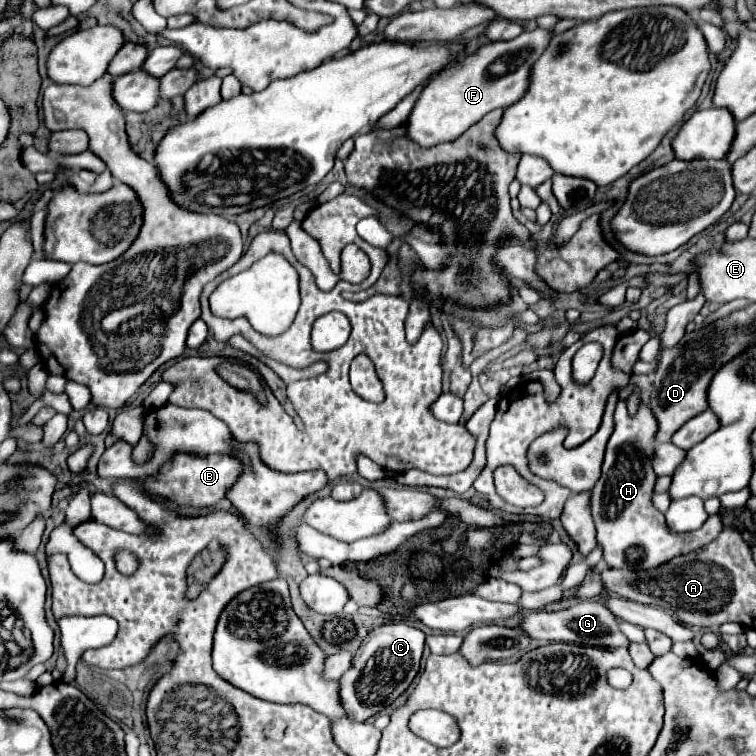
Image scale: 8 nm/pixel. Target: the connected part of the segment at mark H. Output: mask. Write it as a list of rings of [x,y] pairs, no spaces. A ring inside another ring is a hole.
[[[625,400],[617,402],[615,408],[615,430],[607,442],[603,474],[591,488],[591,516],[597,530],[597,544],[603,550],[603,560],[615,570],[653,570],[669,562],[675,556],[685,556],[701,546],[715,540],[723,522],[721,516],[709,516],[701,528],[675,534],[667,528],[665,518],[651,506],[651,490],[655,484],[655,474],[651,472],[651,452],[655,438],[655,418],[647,406],[639,408],[639,416],[629,416]]]

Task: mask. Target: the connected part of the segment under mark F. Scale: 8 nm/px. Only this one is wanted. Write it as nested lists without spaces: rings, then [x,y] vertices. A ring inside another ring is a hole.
[[[537,28],[533,32],[523,32],[509,42],[489,42],[481,46],[475,56],[471,56],[471,60],[467,60],[467,64],[455,72],[455,76],[447,76],[447,80],[433,80],[423,88],[417,102],[413,104],[411,114],[403,122],[407,136],[421,148],[453,142],[487,112],[515,104],[515,100],[519,100],[527,90],[531,64],[541,56],[549,38],[549,30]]]

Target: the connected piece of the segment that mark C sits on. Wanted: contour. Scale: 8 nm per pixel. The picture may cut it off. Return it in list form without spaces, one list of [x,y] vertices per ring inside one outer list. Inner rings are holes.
[[[385,624],[367,634],[367,638],[363,640],[363,644],[359,646],[359,650],[355,652],[355,656],[351,660],[351,668],[339,680],[339,702],[341,702],[341,706],[345,706],[349,720],[365,722],[367,718],[375,716],[383,708],[391,706],[391,702],[409,688],[409,684],[413,682],[413,678],[419,672],[423,644],[425,644],[425,634],[411,624]]]

